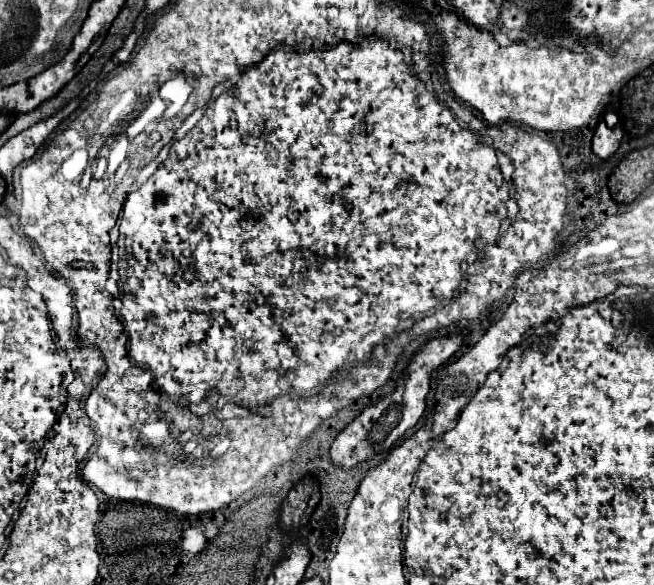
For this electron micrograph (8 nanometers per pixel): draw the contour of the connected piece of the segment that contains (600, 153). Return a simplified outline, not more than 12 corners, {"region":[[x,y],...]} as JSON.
{"region":[[599,121],[593,153],[609,159],[619,149],[623,129]]}

